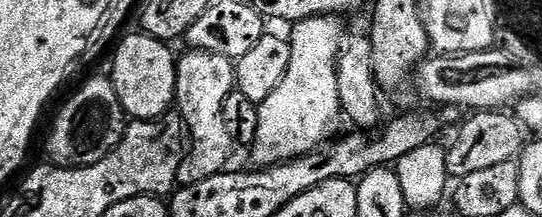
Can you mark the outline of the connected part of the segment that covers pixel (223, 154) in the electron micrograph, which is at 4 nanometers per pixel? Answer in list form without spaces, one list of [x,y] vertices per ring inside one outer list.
[[[196,49],[184,54],[184,57],[178,58],[175,67],[175,105],[189,138],[183,162],[177,171],[177,182],[180,186],[201,183],[201,179],[209,179],[228,168],[227,160],[231,157],[233,142],[229,139],[229,131],[225,131],[223,112],[225,99],[229,99],[229,95],[237,89],[235,61],[232,58]]]

